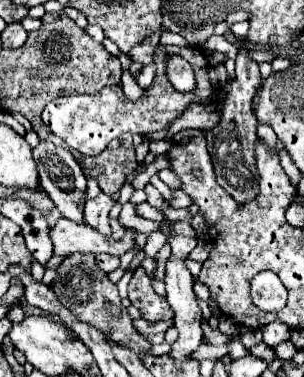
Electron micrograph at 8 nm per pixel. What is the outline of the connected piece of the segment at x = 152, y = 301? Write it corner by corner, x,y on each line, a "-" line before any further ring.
142,266
134,270
134,276
128,284
128,296
132,300
132,306
136,306
148,322
160,322
160,320
174,318
174,310
170,308
168,300
154,292
152,282

